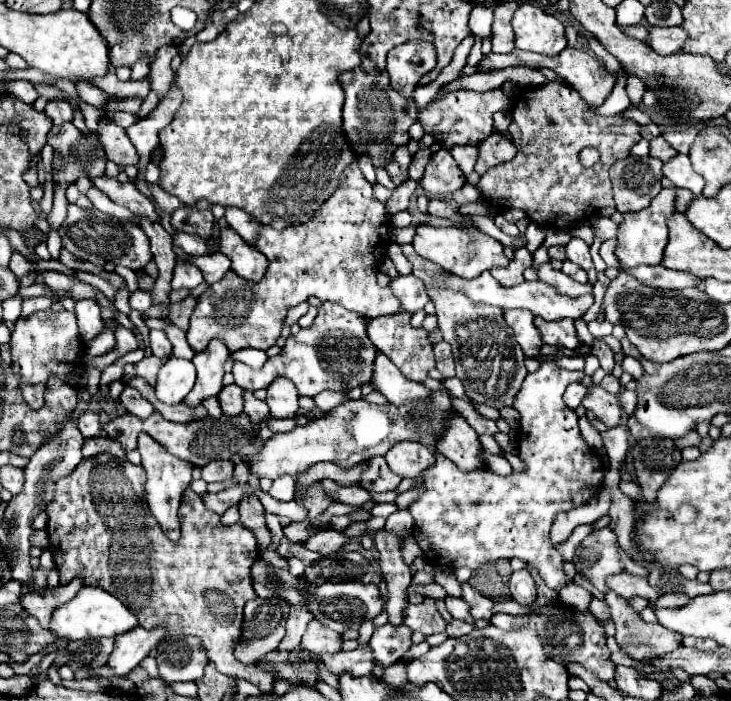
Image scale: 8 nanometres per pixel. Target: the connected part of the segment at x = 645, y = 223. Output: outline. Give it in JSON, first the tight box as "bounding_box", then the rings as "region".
{"bounding_box":[615,189,675,269],"region":[[[661,189],[661,193],[651,201],[651,205],[639,213],[627,213],[625,221],[619,225],[619,245],[615,255],[623,269],[639,265],[661,265],[663,251],[667,245],[667,219],[675,213],[675,189]]]}

